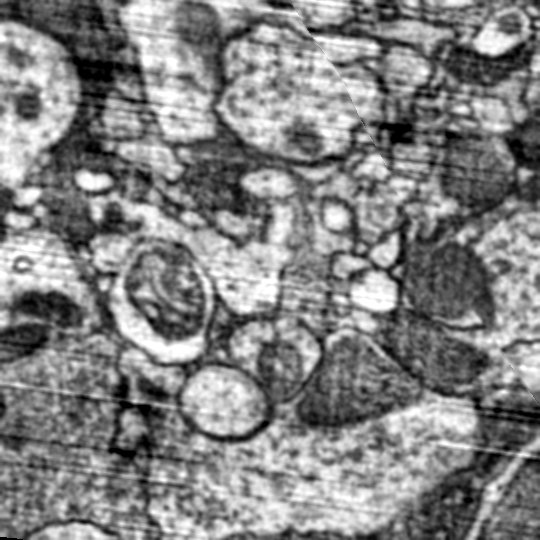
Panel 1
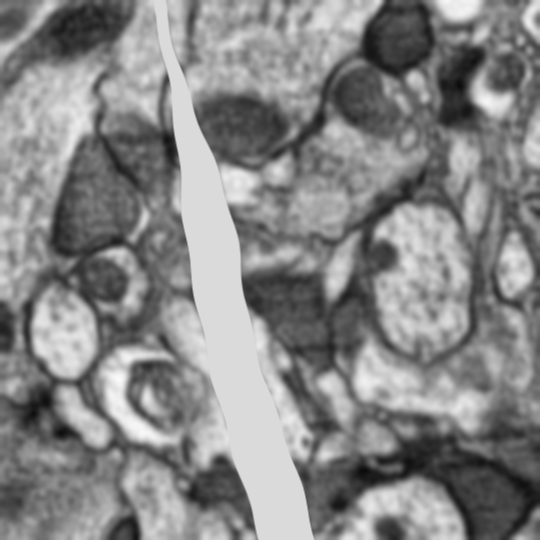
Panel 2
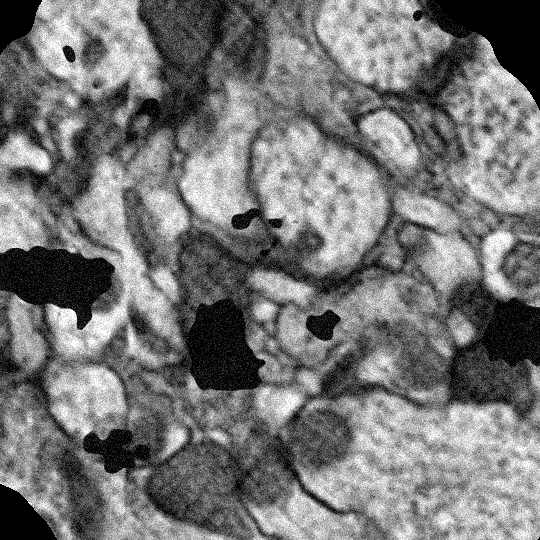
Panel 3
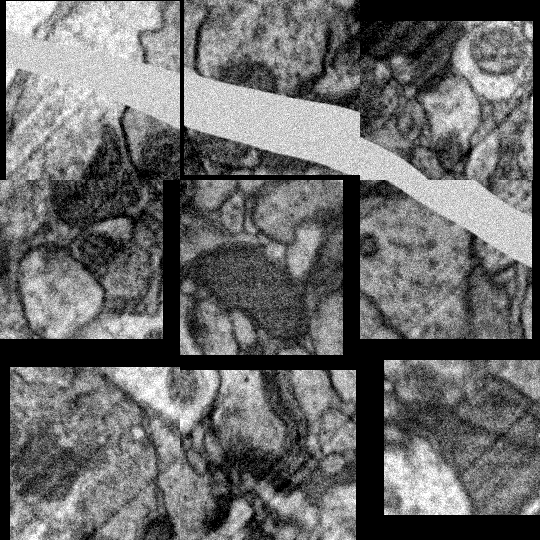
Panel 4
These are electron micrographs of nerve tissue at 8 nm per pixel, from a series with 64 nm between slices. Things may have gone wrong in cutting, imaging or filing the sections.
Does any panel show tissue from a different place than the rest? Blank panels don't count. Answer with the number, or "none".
none

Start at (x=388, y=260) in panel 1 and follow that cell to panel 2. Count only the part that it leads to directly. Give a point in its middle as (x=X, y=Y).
(x=280, y=171)

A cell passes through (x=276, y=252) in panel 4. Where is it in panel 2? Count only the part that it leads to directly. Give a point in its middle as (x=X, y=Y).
(x=308, y=264)

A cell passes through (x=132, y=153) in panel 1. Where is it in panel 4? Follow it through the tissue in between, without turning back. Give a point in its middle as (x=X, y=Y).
(x=313, y=388)

